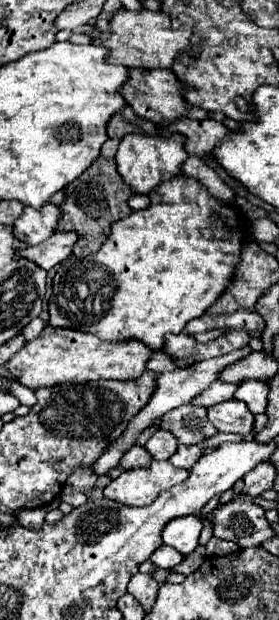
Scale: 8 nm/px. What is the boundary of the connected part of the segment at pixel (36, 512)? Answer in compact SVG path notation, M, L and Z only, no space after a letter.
M34 508L34 510L18 512L16 520L24 528L40 528L44 524L44 516L46 516L46 508Z

